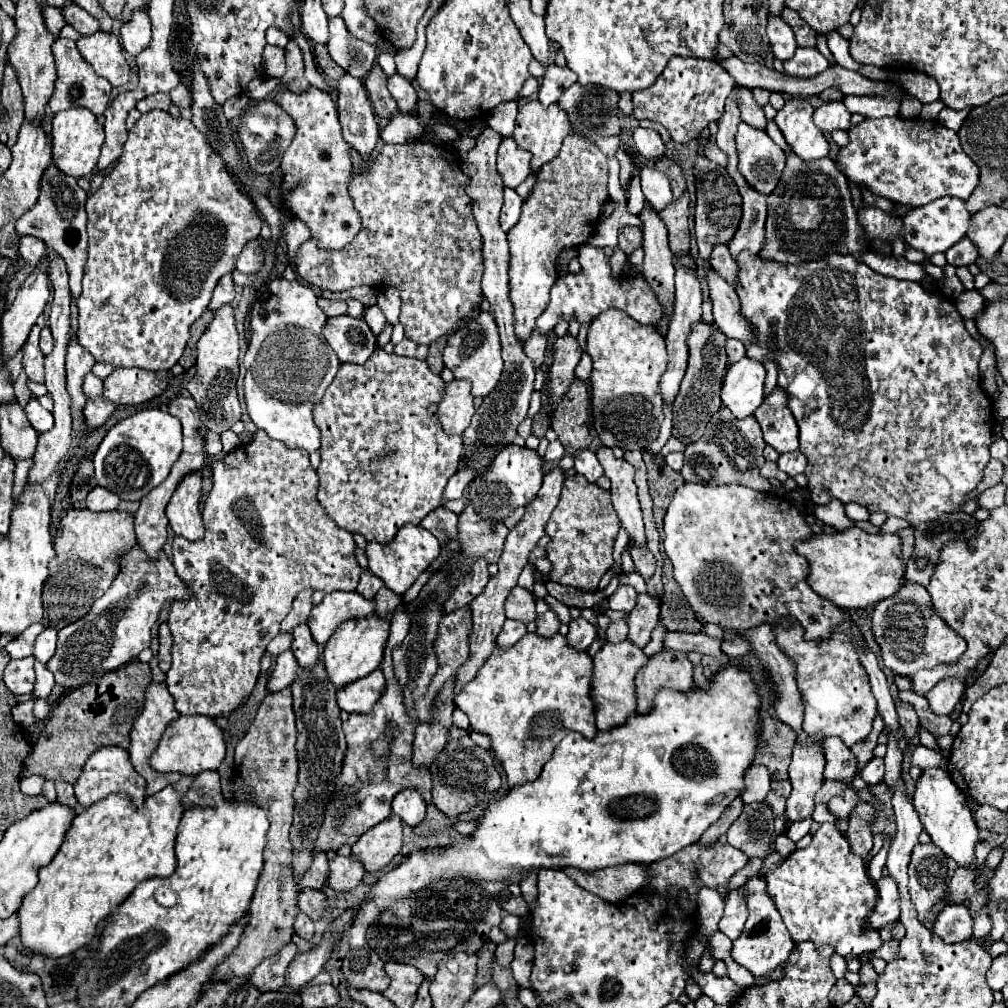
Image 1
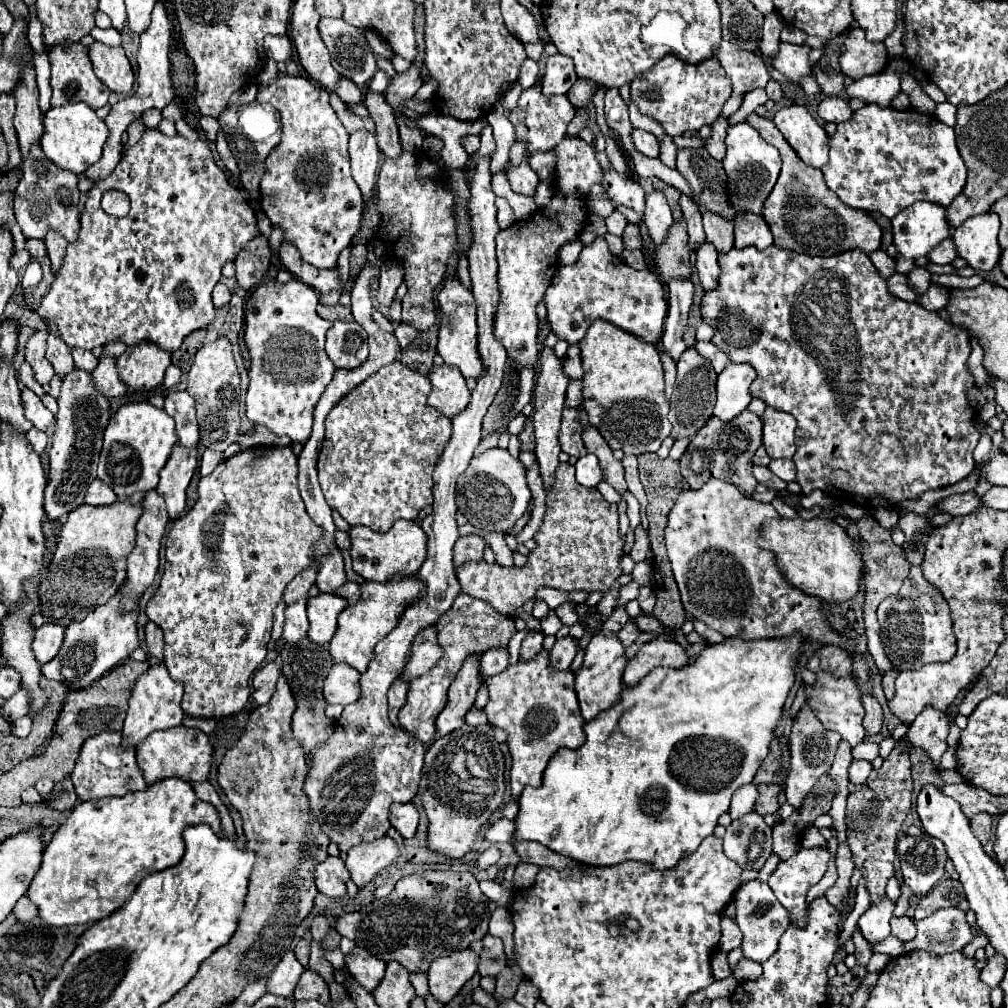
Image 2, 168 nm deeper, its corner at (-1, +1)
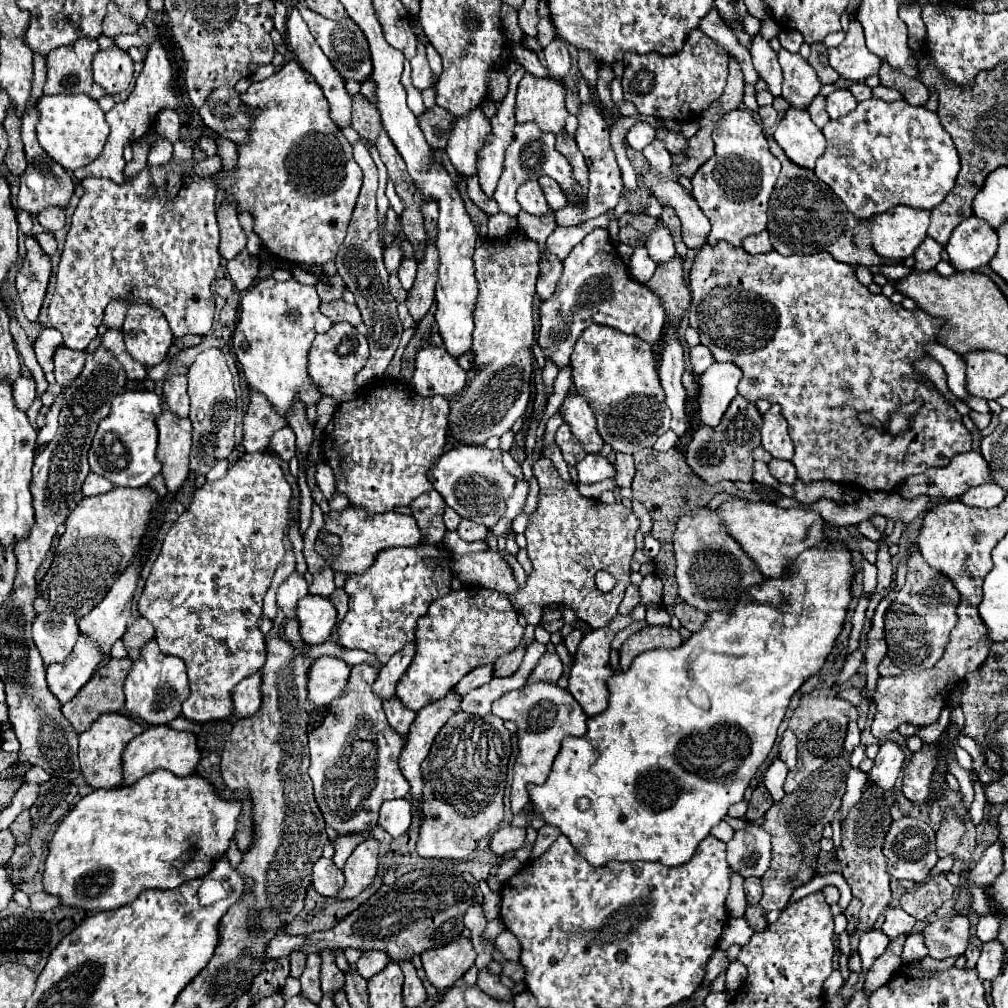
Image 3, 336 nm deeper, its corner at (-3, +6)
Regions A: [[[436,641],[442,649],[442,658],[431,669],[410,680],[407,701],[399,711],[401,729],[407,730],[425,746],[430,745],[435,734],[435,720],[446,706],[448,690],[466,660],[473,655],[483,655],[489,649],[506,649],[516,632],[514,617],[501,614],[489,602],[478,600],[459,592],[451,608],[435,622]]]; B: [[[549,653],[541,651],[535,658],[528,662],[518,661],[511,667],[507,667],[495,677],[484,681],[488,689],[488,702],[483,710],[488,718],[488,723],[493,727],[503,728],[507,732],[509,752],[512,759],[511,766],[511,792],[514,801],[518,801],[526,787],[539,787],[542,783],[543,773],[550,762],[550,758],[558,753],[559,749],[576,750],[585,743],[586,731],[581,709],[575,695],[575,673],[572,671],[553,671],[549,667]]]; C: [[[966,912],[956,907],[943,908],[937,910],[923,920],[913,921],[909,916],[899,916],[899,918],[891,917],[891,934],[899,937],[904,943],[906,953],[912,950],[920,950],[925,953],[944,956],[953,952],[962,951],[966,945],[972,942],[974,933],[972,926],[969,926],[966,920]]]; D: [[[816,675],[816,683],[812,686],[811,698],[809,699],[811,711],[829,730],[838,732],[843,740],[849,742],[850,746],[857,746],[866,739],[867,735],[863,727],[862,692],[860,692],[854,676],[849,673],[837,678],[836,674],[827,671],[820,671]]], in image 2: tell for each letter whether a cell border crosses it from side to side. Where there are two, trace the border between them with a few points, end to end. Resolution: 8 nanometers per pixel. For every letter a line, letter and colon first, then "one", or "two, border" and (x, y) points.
A: one
B: one
C: two, border (916, 921), (915, 935), (903, 942)
D: one

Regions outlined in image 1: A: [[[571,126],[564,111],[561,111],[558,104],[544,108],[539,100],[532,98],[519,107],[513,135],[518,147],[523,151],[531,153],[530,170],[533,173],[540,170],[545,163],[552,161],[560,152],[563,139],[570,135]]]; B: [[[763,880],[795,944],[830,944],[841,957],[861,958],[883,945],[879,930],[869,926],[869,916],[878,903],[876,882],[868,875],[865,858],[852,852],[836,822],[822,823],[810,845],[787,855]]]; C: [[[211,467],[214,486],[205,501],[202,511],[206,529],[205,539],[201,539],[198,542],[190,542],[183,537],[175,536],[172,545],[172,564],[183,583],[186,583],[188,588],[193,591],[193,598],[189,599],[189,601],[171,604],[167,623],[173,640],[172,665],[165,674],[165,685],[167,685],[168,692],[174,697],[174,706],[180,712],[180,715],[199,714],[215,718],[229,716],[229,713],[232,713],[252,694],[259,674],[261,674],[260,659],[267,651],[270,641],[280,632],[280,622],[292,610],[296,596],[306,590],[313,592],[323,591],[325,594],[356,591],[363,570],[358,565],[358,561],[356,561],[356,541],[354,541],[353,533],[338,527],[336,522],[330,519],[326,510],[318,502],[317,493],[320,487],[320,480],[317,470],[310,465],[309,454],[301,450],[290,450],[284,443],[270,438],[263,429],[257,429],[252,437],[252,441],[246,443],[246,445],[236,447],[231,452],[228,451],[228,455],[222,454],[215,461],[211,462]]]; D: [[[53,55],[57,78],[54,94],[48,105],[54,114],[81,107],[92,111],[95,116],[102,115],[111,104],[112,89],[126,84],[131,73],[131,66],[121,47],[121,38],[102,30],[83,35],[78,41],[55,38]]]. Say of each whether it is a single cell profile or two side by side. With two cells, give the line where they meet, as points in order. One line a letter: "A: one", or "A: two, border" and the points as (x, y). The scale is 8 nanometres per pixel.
A: one
B: one
C: one
D: two, border (76, 41), (74, 44), (85, 62), (113, 87)

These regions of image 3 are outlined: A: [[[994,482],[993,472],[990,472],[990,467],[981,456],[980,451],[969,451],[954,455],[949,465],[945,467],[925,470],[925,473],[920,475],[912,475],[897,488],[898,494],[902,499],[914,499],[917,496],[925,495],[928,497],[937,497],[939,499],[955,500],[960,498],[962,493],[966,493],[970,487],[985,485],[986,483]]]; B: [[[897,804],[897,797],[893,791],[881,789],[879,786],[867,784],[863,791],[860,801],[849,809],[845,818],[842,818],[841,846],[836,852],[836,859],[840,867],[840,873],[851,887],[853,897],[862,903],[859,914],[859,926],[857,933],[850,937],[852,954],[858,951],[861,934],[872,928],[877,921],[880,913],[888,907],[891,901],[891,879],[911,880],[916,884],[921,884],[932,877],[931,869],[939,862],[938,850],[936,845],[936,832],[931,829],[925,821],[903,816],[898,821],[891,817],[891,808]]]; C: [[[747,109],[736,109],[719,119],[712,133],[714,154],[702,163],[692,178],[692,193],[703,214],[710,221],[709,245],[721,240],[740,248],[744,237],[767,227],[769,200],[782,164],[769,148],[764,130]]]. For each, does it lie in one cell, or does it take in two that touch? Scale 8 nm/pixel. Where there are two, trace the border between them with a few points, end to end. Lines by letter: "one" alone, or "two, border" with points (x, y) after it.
A: one
B: two, border (893, 819), (885, 834), (882, 850), (887, 862), (886, 871), (892, 877)
C: one

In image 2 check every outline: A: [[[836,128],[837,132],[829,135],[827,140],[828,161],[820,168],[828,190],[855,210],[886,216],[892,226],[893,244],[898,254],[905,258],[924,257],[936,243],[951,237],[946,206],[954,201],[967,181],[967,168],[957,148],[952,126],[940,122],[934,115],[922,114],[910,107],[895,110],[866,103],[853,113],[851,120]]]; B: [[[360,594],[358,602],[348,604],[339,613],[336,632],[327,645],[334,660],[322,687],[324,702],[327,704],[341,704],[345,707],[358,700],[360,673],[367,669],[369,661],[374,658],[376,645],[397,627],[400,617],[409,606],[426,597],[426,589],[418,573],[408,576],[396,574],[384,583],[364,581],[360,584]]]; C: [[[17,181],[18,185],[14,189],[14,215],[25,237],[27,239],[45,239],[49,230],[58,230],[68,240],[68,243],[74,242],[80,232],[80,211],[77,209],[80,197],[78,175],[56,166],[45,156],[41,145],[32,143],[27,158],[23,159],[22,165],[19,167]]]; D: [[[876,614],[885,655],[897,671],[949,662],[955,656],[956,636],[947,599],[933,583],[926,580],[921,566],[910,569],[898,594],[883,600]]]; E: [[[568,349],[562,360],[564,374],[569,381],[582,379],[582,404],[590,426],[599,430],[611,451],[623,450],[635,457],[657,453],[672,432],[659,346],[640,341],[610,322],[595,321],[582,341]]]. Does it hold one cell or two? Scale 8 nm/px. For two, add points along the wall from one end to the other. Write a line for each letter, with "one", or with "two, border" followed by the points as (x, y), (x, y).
A: two, border (945, 207), (931, 201), (918, 200), (899, 211), (889, 220)
B: two, border (334, 661), (344, 662), (352, 666), (359, 673)
C: one
D: one
E: two, border (578, 344), (580, 361), (582, 378)

